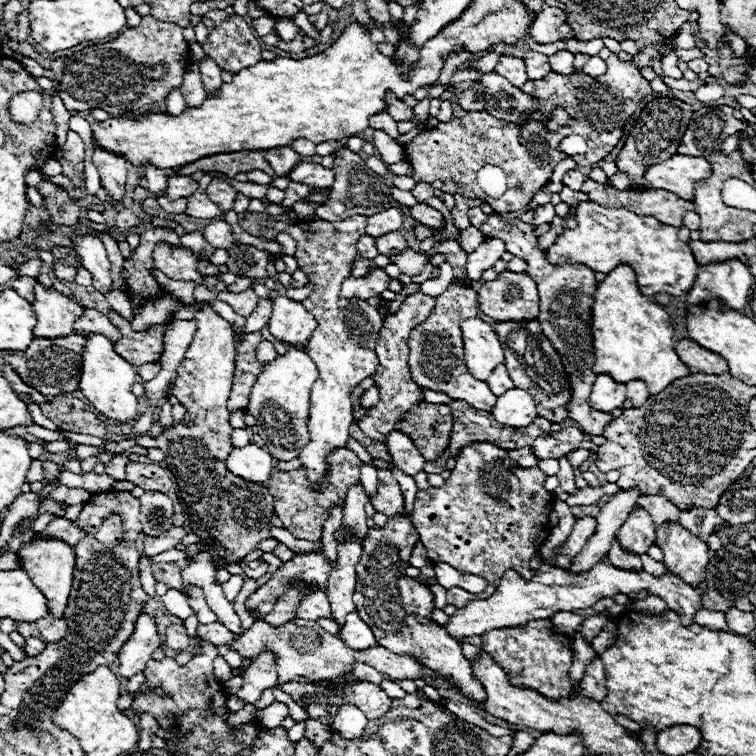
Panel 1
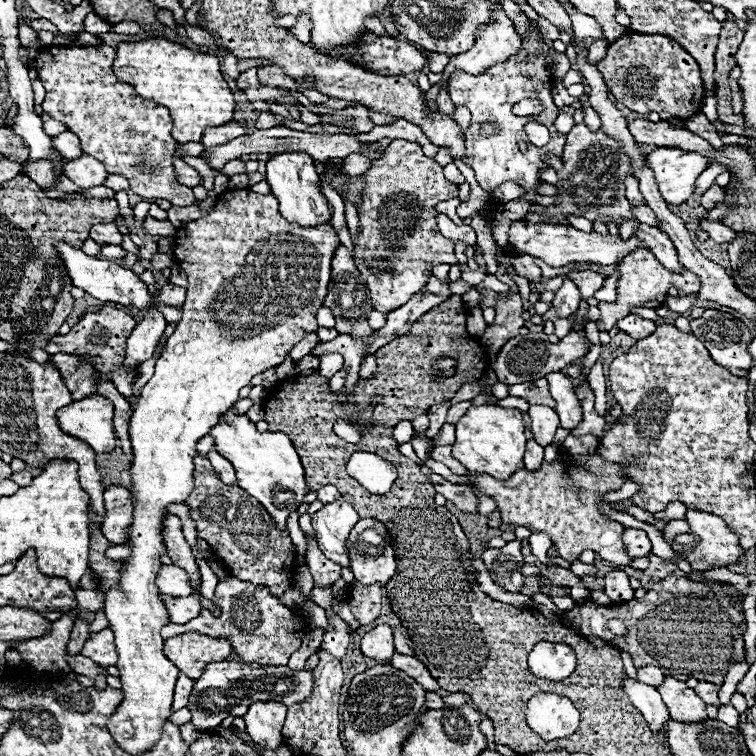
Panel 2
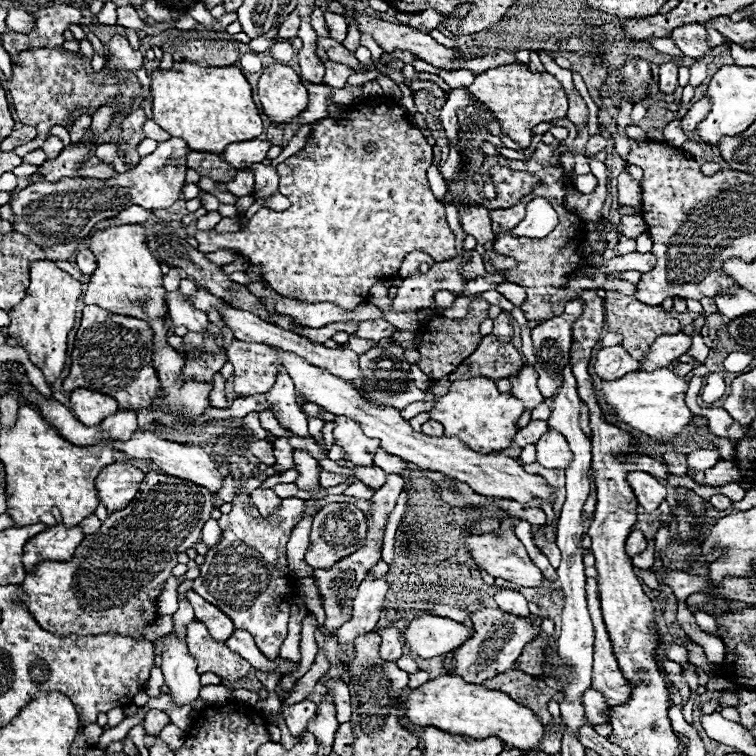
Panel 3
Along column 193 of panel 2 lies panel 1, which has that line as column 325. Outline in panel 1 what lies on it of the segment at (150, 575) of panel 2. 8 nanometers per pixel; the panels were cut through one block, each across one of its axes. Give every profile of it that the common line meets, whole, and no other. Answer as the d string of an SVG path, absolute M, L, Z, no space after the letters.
M350 216L346 220L338 222L326 222L326 220L312 220L312 222L300 222L300 224L288 224L288 222L274 222L272 226L262 232L262 238L272 238L278 232L290 232L296 240L296 260L298 266L306 272L308 280L316 284L314 292L304 300L306 310L314 314L318 328L310 336L310 344L306 348L306 354L310 354L312 362L316 364L320 376L312 386L310 394L310 418L308 418L308 430L312 434L312 442L304 446L300 452L302 468L308 472L308 482L314 490L326 490L326 454L346 448L346 442L350 438L348 430L354 422L352 416L352 404L350 404L350 390L360 384L364 378L372 376L378 368L376 358L376 342L378 332L382 326L382 316L374 306L368 306L364 300L340 300L338 290L344 278L350 276L350 262L356 258L356 242L366 232L366 216Z

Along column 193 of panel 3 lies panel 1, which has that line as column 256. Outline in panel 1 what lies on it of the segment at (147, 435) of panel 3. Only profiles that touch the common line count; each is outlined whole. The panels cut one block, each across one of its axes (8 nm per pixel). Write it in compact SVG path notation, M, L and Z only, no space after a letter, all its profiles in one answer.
M256 444L234 448L226 460L226 468L232 474L250 482L266 482L274 472L274 464L276 460Z

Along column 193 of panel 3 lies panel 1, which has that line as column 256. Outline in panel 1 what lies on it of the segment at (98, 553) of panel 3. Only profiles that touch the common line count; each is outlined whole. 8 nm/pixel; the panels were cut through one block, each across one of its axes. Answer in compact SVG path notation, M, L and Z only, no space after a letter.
M210 302L204 306L202 312L196 314L196 322L198 322L198 332L194 334L194 340L188 346L184 360L178 366L178 378L172 390L172 394L188 410L188 414L172 430L164 430L156 438L156 442L158 442L158 448L164 452L168 470L174 474L174 480L178 484L178 490L180 490L178 496L182 498L186 506L184 512L188 514L188 520L190 520L190 532L200 538L198 542L200 552L208 552L212 566L216 566L216 556L212 554L208 546L214 538L224 548L224 560L220 568L228 568L230 564L236 564L248 552L252 552L262 540L270 538L270 526L272 526L270 518L274 514L274 498L266 486L256 482L246 482L244 478L236 478L234 474L230 474L230 470L226 470L226 464L224 464L226 456L234 448L230 442L230 436L232 436L232 426L228 424L230 412L226 408L226 402L232 390L232 372L234 372L234 356L236 356L234 330L224 318L220 318L210 308Z

